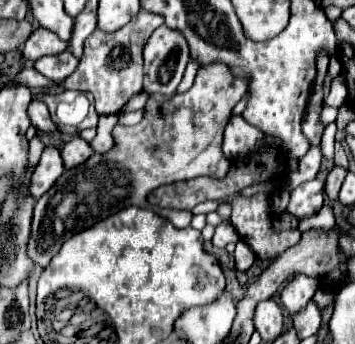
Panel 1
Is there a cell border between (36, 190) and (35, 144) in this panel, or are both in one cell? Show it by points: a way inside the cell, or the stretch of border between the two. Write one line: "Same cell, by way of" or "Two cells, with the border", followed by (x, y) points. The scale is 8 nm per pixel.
Two cells, with the border (28, 185), (30, 183), (32, 171), (35, 169), (35, 166), (39, 163), (41, 154), (45, 149), (46, 143)

